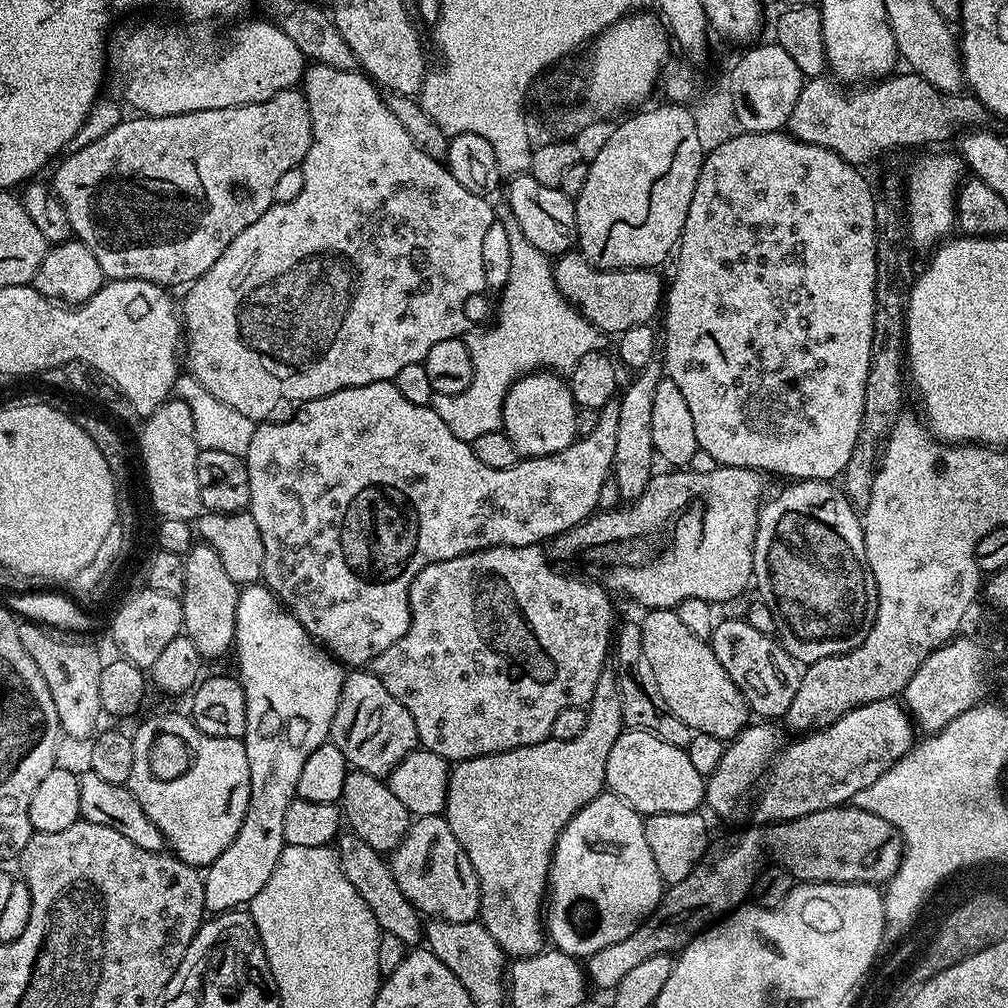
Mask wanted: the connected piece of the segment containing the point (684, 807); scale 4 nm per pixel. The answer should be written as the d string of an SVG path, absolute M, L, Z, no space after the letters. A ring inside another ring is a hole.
M649 732L620 733L618 742L610 746L610 758L606 758L604 782L607 791L625 800L643 817L695 812L706 800L706 777L694 770L687 751Z

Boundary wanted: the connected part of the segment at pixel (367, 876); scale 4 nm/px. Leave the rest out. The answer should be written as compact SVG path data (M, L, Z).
M351 832L341 833L336 842L337 855L340 858L343 874L350 879L350 884L358 890L374 914L383 933L394 934L396 938L402 938L404 944L412 948L423 941L423 921L421 915L405 897L398 884L394 882L392 869L381 853L366 844Z

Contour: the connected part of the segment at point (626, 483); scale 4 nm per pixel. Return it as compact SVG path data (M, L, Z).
M653 362L639 369L636 376L628 384L628 389L621 391L618 396L620 410L618 412L618 439L614 445L614 462L612 463L611 479L618 486L621 501L637 500L652 481L654 469L658 464L654 434L650 434L650 413L654 402L654 389L662 379L662 368Z

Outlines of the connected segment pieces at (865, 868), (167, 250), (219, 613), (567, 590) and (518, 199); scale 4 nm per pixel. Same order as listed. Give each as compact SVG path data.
M841 806L818 810L814 814L806 814L802 818L782 820L779 822L760 822L757 828L748 828L745 832L736 832L725 840L720 840L709 847L707 854L682 878L682 882L671 885L660 898L660 904L647 920L643 920L630 934L630 938L622 938L622 942L614 942L614 946L606 946L606 950L598 950L587 957L586 976L593 985L614 990L622 977L646 962L646 958L679 953L695 936L700 935L713 922L725 917L729 912L741 907L749 899L754 882L764 868L779 866L787 870L796 882L827 882L830 884L875 884L883 885L895 876L904 860L904 842L900 833L886 818L878 818L878 814L870 814L861 808Z
M289 90L286 92L277 92L274 98L270 98L261 104L243 104L241 108L223 108L222 110L198 110L197 112L187 112L181 116L145 116L143 114L135 117L137 120L121 119L121 122L110 134L98 138L98 142L90 142L90 146L82 146L82 150L77 152L68 152L65 160L56 168L56 173L50 179L50 187L56 193L58 199L62 202L64 209L68 211L68 217L72 223L72 235L85 244L98 258L98 266L102 266L105 277L108 280L145 280L165 286L180 284L187 286L192 284L266 210L272 207L274 203L274 186L286 170L298 168L303 164L306 158L306 150L312 141L312 127L310 126L310 110L308 109L308 100L303 91Z
M203 542L193 543L187 555L186 562L186 590L180 605L184 615L183 635L194 642L198 654L205 661L212 662L219 656L224 656L233 651L236 642L236 615L238 614L238 598L240 588L226 574L222 566L222 558L209 544Z
M538 544L498 546L467 552L464 556L443 560L437 564L427 564L416 575L412 589L408 592L410 619L406 634L402 634L402 638L398 638L394 646L386 646L382 654L374 657L370 670L380 679L382 686L386 686L386 690L390 690L390 694L394 694L394 698L398 698L398 702L402 702L402 706L410 710L410 718L414 718L419 747L438 754L443 760L459 762L479 756L509 752L522 746L534 746L551 737L554 718L558 718L562 710L582 708L591 702L594 686L598 686L598 678L606 666L607 660L604 659L607 656L609 659L610 656L610 641L614 636L613 597L591 579L579 580L576 576L563 576L562 573L555 572L551 563L553 564L553 561L549 553Z
M516 174L508 184L507 211L518 222L518 230L526 234L526 242L538 246L549 258L563 256L565 252L577 247L576 202L573 197L564 193L561 188L542 186L531 174Z

